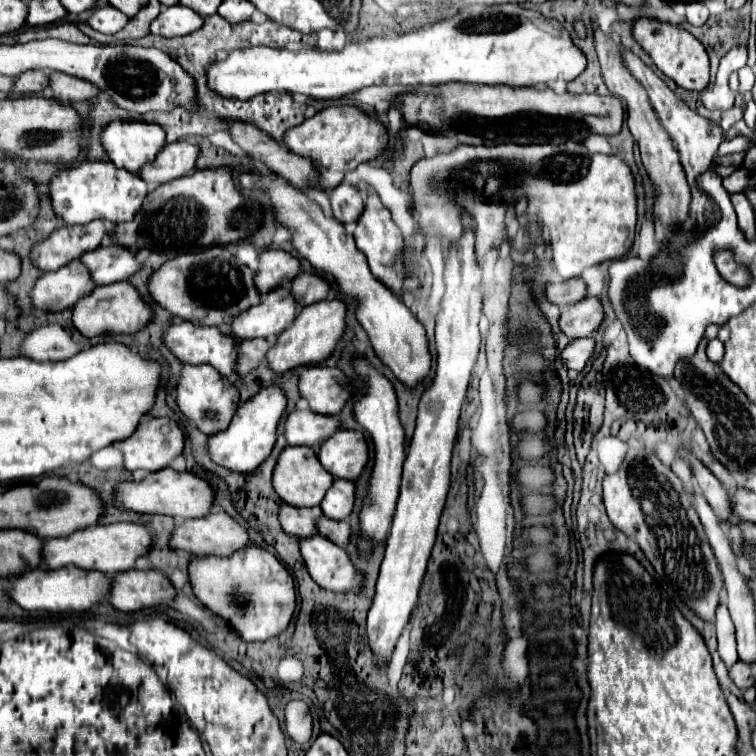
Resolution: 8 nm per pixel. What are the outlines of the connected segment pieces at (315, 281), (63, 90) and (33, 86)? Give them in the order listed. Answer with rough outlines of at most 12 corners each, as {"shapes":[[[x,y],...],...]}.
{"shapes":[[[302,272],[292,294],[302,306],[324,300],[332,284],[326,276]],[[62,72],[50,74],[54,98],[66,102],[94,100],[92,82]],[[28,70],[16,78],[16,96],[36,94],[48,86],[48,72]]]}

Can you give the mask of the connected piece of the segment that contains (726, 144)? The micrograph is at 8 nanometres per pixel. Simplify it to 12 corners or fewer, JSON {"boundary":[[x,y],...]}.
{"boundary":[[745,136],[724,141],[717,153],[748,151],[755,142]]}

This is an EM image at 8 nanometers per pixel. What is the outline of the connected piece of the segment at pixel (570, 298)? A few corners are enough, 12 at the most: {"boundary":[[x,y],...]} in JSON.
{"boundary":[[572,278],[550,284],[548,300],[570,306],[586,298],[586,282]]}

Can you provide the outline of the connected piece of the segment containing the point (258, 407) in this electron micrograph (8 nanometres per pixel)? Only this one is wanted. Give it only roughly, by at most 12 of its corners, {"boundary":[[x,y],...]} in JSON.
{"boundary":[[280,386],[244,402],[210,458],[252,472],[272,452],[286,412]]}

